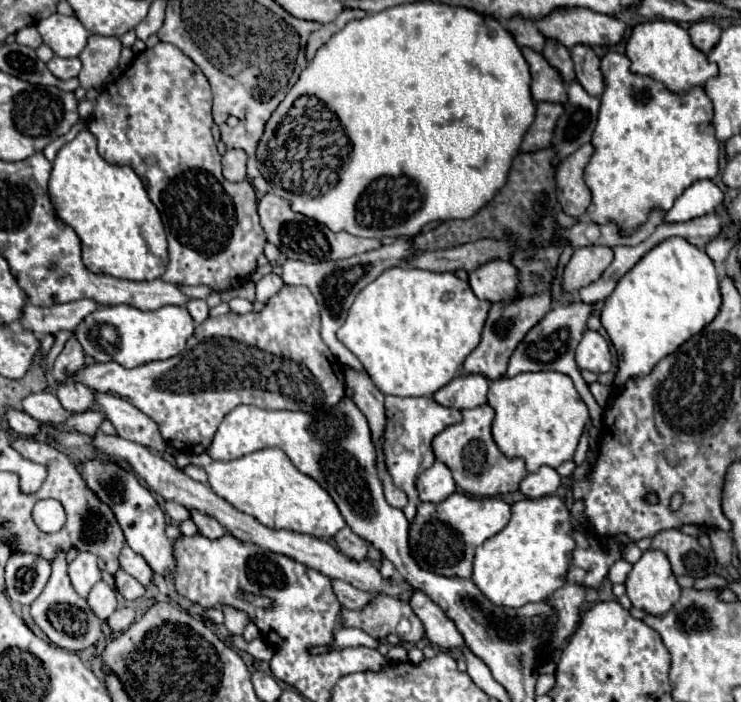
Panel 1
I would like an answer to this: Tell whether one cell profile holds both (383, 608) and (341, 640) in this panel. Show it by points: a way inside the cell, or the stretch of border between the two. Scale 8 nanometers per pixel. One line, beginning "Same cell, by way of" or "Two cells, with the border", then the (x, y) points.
Two cells, with the border (341, 625), (362, 629), (368, 635), (381, 641)

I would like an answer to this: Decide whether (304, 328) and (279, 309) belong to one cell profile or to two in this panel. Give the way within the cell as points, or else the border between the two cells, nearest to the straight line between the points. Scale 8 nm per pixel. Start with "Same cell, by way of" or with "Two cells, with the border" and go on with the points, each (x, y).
Same cell, by way of (293, 322)

